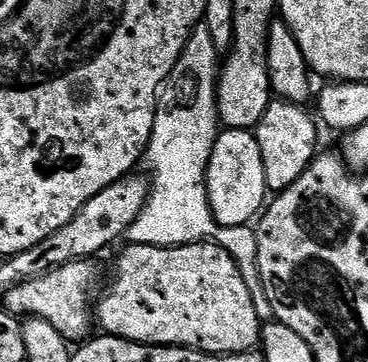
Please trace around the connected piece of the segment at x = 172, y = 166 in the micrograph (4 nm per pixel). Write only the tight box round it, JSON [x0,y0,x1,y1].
[127,26,274,324]

